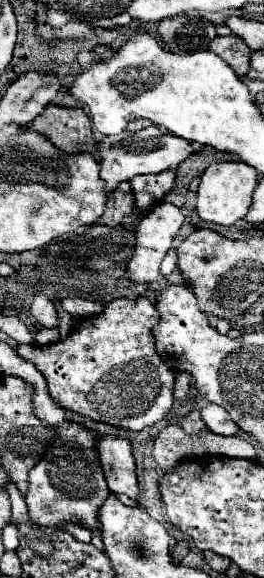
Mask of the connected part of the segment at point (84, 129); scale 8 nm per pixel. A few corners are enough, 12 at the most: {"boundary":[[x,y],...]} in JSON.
{"boundary":[[49,104],[29,130],[65,154],[97,152],[81,108]]}

